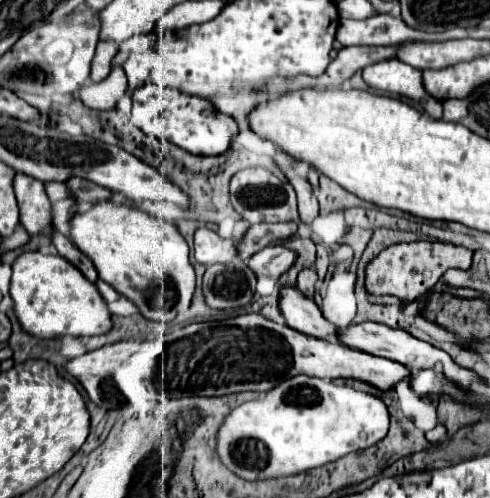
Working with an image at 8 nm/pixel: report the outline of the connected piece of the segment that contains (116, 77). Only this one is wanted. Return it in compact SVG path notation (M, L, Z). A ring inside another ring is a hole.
M121 65L113 67L111 75L101 83L89 83L79 91L83 105L95 111L113 111L127 91L127 75Z

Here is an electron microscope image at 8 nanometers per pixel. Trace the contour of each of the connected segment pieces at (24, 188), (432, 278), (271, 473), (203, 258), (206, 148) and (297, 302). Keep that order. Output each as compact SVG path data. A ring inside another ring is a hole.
M17 173L13 185L19 201L21 223L29 235L41 235L47 229L53 229L53 211L45 185L33 177L21 177L21 173Z
M443 241L397 243L383 249L365 269L365 289L371 295L393 295L401 305L409 305L425 295L448 269L467 270L472 264L473 251Z
M297 375L261 399L233 409L217 435L219 459L241 479L273 479L323 467L349 453L379 443L389 431L389 413L381 399L335 385L329 379Z
M201 227L195 231L195 259L199 263L231 263L237 257L239 251L233 239L221 239L217 231L209 227Z
M143 83L131 95L133 109L131 109L131 123L141 129L145 135L167 139L177 147L195 153L195 155L219 155L227 151L231 137L239 133L237 123L233 117L223 115L213 109L213 105L197 95L189 95L171 87L157 87L153 83ZM203 111L211 111L209 117Z
M283 287L279 305L289 327L317 339L331 339L339 335L339 329L321 315L317 303L303 297L297 289Z

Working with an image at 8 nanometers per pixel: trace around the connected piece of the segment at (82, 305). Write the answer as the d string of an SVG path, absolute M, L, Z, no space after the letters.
M29 251L17 257L11 277L11 299L15 315L25 333L39 339L57 339L63 335L91 337L111 329L111 313L97 287L83 273L59 255Z

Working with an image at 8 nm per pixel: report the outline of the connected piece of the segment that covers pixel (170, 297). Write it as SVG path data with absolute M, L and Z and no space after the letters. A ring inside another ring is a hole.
M107 201L93 205L87 213L75 215L71 219L71 235L75 247L93 261L99 279L109 283L129 301L133 301L143 317L159 323L169 323L191 305L195 295L195 271L189 261L189 247L173 223L157 219L139 209L113 205L111 201Z

